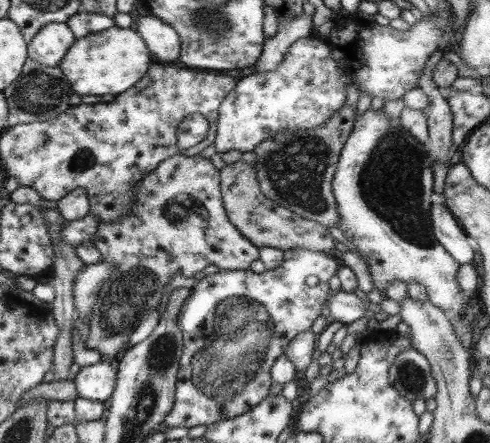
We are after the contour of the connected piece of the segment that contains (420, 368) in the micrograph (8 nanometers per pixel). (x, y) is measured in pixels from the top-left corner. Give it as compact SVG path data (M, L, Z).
M414 348L400 351L388 369L389 385L407 401L433 399L436 383L426 358Z

